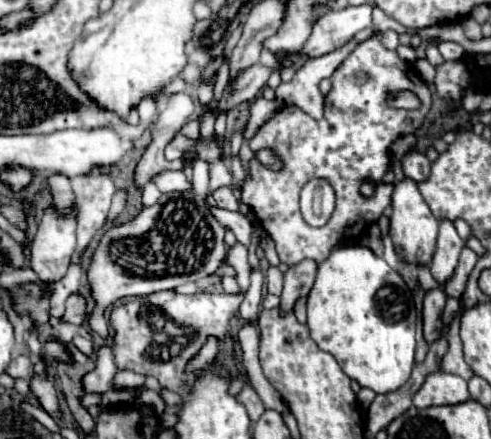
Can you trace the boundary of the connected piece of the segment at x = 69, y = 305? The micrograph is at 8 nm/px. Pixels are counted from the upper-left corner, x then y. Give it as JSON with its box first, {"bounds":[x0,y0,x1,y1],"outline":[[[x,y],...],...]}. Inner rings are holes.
{"bounds":[60,292,88,326],"outline":[[[78,292],[68,296],[68,300],[66,300],[66,312],[64,312],[64,316],[60,320],[80,326],[86,318],[88,318],[88,314],[86,314],[86,298],[82,294],[78,294]]]}

